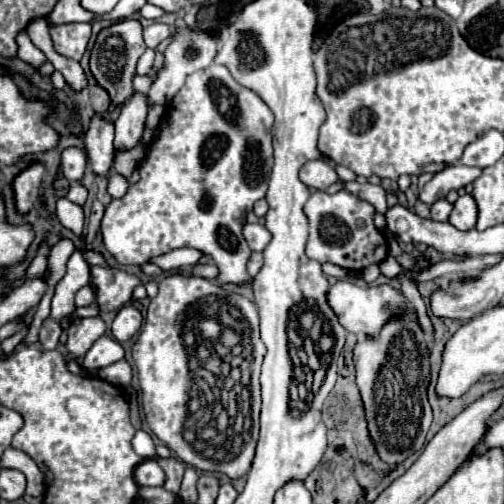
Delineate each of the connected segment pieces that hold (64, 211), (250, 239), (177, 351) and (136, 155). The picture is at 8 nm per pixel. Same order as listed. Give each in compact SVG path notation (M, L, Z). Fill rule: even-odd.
M60 198L58 204L56 204L56 210L58 210L58 218L64 226L68 226L76 236L82 234L82 226L84 226L84 214L82 214L82 208L70 204L66 198Z
M244 224L244 230L242 230L248 246L252 252L262 252L266 248L266 244L270 242L270 232L262 226L262 224Z
M182 274L166 276L160 280L158 296L154 300L150 300L146 324L144 324L136 344L132 346L132 354L134 354L134 364L138 368L140 390L142 390L142 408L146 414L146 422L148 422L150 430L158 436L158 440L162 440L170 448L170 452L174 452L188 466L194 466L194 468L204 470L204 472L220 472L232 480L246 476L250 466L252 466L254 448L256 448L256 440L258 440L258 426L260 426L258 424L260 422L258 420L258 414L260 414L260 382L258 382L258 376L260 376L262 358L266 354L266 348L260 340L258 310L256 310L254 302L242 294L228 292L228 290L220 288L216 282L200 278L200 276L182 276ZM208 294L226 294L226 300L242 312L242 316L246 318L246 322L250 322L250 328L254 330L254 338L252 338L252 346L254 346L252 370L254 370L254 374L252 374L252 382L250 382L250 402L252 402L250 440L246 442L246 446L242 446L242 450L234 458L230 458L230 462L210 462L210 458L202 458L202 454L198 454L198 450L194 450L194 446L190 446L186 442L186 438L182 438L182 418L186 418L186 390L190 388L190 368L186 366L186 348L182 346L180 324L182 324L182 318L186 316L188 306L192 306L194 302L198 302L200 298L204 298Z
M140 142L134 150L116 154L116 158L114 158L114 170L116 170L116 174L120 174L126 180L130 180L132 172L138 168L138 164L142 162L142 158L146 158L146 146L144 146L144 142Z

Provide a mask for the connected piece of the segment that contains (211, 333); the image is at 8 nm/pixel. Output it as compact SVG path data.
M206 318L198 324L198 328L200 328L202 338L218 338L218 334L222 334L222 324L218 320Z

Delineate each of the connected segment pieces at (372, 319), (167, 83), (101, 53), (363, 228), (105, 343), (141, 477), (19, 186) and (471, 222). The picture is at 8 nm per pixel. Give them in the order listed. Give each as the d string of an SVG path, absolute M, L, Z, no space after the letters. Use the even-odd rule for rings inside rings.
M338 280L330 286L330 290L326 292L326 300L330 304L330 308L334 310L334 314L338 316L340 324L354 334L360 336L378 336L380 328L394 316L394 314L402 314L406 310L406 300L404 296L390 288L388 284L382 286L358 286L350 280Z
M188 28L176 30L172 44L166 48L164 66L162 66L162 70L158 70L158 78L156 78L156 82L152 84L150 92L148 92L148 110L150 110L152 106L156 106L156 104L160 104L160 106L170 104L170 98L174 98L174 94L184 86L186 78L188 78L192 72L202 70L202 68L206 68L206 66L212 64L212 60L214 60L214 56L216 56L216 46L218 46L218 36L214 36L214 34L210 36L210 34L206 34L206 32L200 32L200 30L192 32L192 30L188 30Z
M138 20L116 22L98 34L96 44L90 52L90 72L96 78L98 86L108 92L108 98L110 98L108 112L114 112L118 106L124 106L128 98L134 94L132 80L136 76L136 62L144 54L144 50L146 50L146 44L142 40L142 26Z
M318 190L312 192L304 206L304 214L310 224L306 254L318 262L332 262L354 272L360 272L370 264L380 264L388 254L388 244L372 222L374 212L374 206L344 190L336 194L324 194Z
M100 336L92 344L92 348L86 352L82 366L86 370L100 370L100 368L106 368L106 366L122 360L122 358L124 358L122 346L110 336Z
M154 458L144 460L136 470L134 470L134 480L140 486L164 486L166 482L166 474L164 470L158 466L158 462Z
M32 164L20 176L16 176L12 186L14 186L18 212L24 214L34 206L34 202L38 200L38 194L40 194L42 180L44 180L44 166L42 164Z
M464 194L460 196L456 202L454 202L454 208L450 212L450 224L456 226L458 230L472 230L476 226L476 220L478 220L478 208L476 208L476 202L470 194Z

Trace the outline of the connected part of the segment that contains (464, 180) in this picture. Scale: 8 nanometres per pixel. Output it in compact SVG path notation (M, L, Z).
M464 164L446 166L444 170L440 170L432 176L432 180L422 188L422 192L418 196L424 204L434 204L436 200L444 198L450 190L458 190L458 188L464 188L466 184L474 182L480 174L482 174L480 168L472 168L472 166L464 166Z

